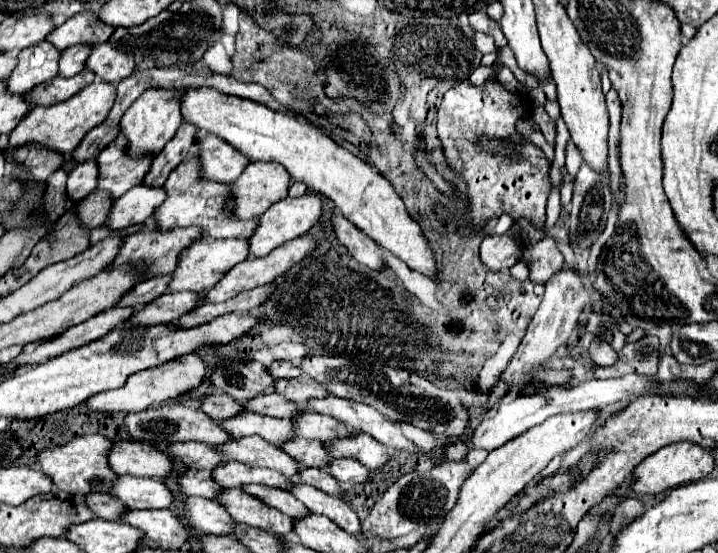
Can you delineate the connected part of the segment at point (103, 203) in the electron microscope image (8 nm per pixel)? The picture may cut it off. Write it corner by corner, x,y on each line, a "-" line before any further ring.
94,189
88,197
84,197
78,205
80,221
82,221
84,229
90,231
94,227
100,227
108,219
112,205
114,205
114,197
112,197
112,193
104,191
104,189

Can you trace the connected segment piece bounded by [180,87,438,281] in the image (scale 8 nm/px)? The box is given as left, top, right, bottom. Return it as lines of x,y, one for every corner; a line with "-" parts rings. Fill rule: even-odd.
210,87
188,89
180,103
182,117
186,121
192,121
194,125
198,125
198,129
206,129
226,139
250,161
282,163
294,181
302,181
312,193
332,199
336,203
336,209
372,241
388,249
412,271
438,281
434,251
418,221
408,215
402,197
374,167
366,165
348,149
334,143
324,131
302,123
294,115
278,113
262,103
226,95

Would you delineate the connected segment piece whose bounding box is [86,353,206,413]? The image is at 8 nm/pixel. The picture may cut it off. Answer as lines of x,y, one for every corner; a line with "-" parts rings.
192,353
192,355
184,355
178,357
176,361
168,361
156,369
148,369
144,373
134,373
128,379
128,385
124,385
124,389
116,389
116,391
108,391
108,393
98,393
96,397
92,397
92,401
88,401
86,405
94,411
126,411
126,413
136,413
136,411
144,411
148,407
154,405
162,405
170,399
176,399
180,395
192,393
196,387
202,385
206,377
206,361

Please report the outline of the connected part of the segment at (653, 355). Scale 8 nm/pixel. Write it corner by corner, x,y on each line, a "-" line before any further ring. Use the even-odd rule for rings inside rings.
644,337
638,343
628,343
618,355
618,363
614,367
594,367
594,375
598,379
622,377
630,373
652,377
658,371
658,337

